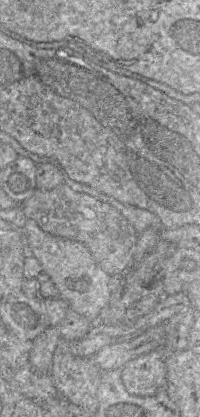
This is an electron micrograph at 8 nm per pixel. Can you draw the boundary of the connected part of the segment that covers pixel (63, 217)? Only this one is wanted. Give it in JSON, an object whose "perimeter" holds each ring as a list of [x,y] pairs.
{"perimeter":[[[63,182],[51,190],[35,189],[22,206],[26,218],[36,221],[45,232],[83,243],[100,268],[110,276],[122,274],[132,267],[139,234],[109,201],[75,191]]]}

